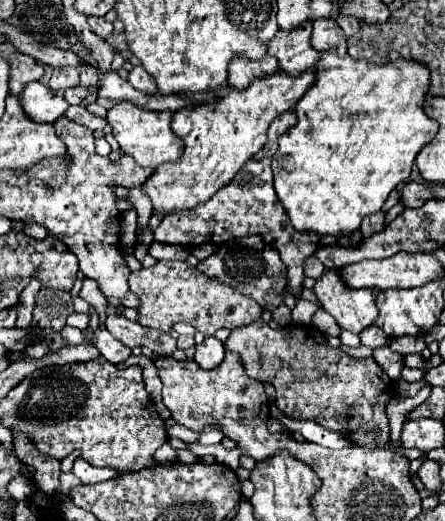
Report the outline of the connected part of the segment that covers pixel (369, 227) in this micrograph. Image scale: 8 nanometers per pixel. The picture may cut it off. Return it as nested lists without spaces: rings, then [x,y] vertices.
[[[382,211],[376,213],[376,215],[372,215],[372,217],[368,217],[368,219],[364,219],[364,223],[360,225],[362,237],[370,237],[376,231],[382,231],[382,229],[384,229],[384,213]]]

